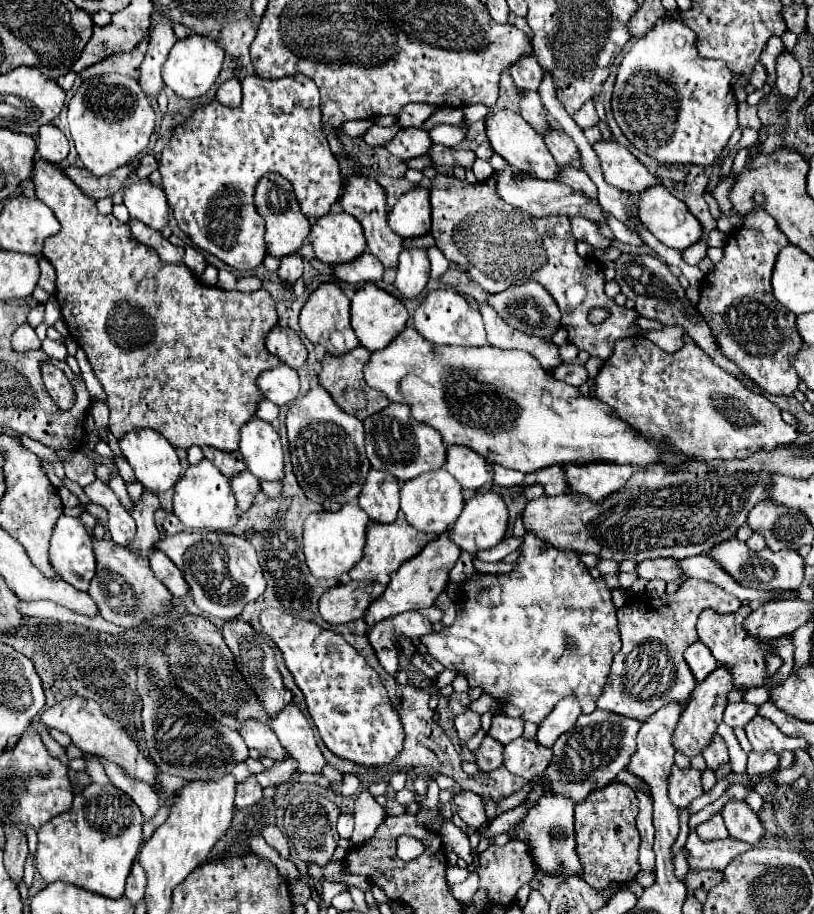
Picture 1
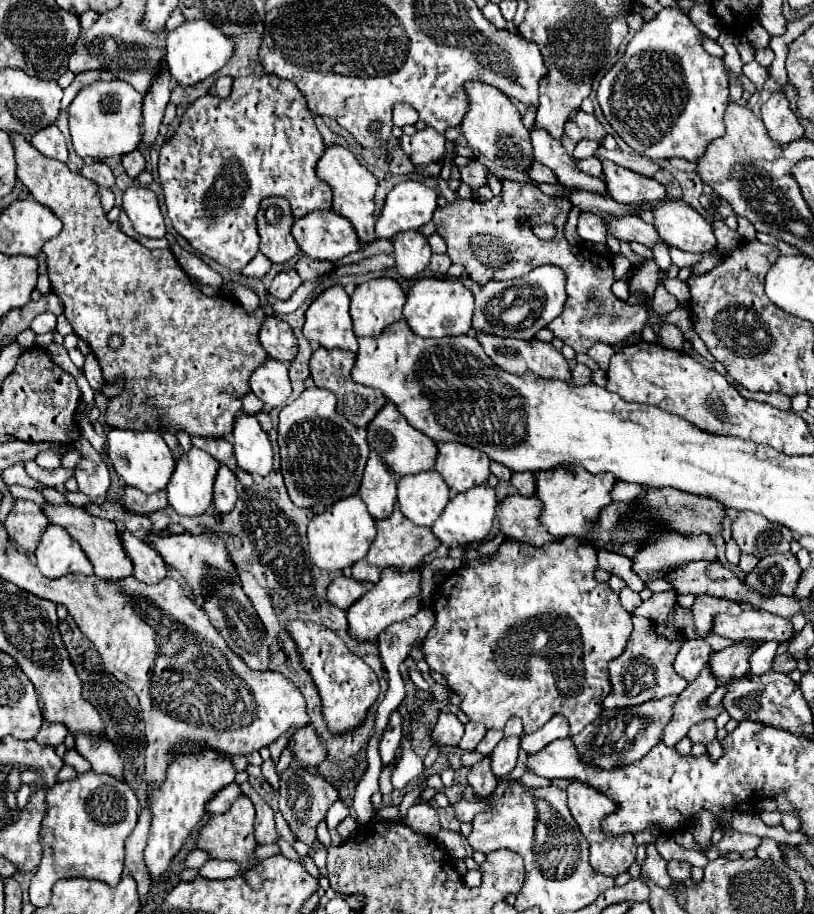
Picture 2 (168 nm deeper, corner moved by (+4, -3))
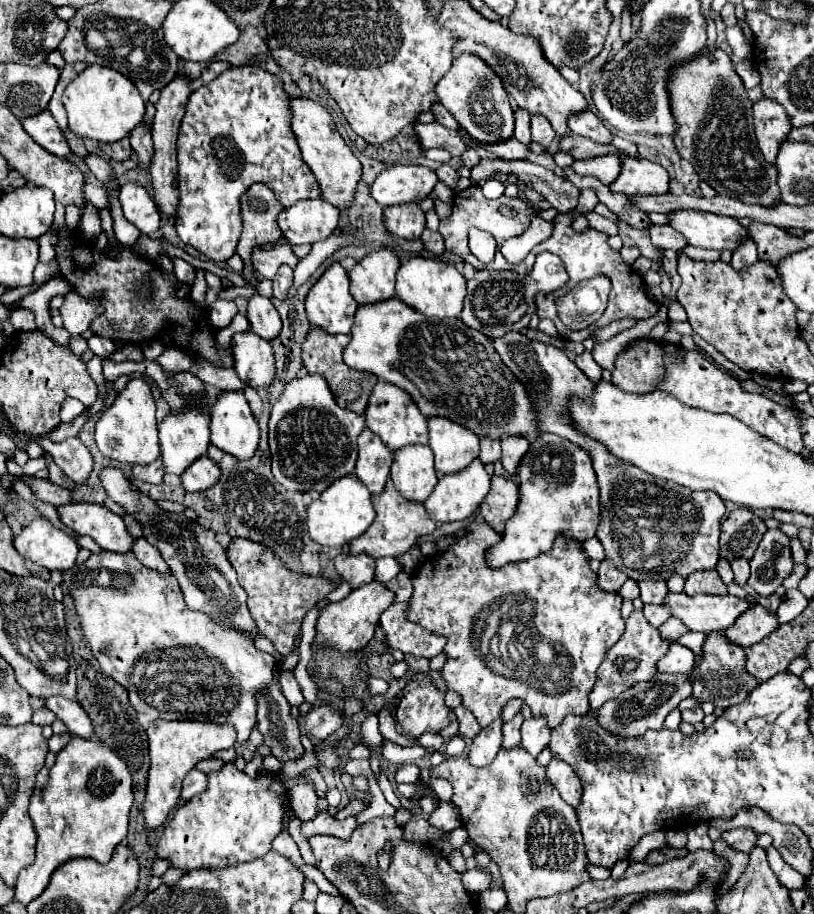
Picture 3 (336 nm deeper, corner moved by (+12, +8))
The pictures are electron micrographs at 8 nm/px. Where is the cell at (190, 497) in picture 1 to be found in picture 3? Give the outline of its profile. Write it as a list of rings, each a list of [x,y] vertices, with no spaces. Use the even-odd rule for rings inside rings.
[[[189,406],[189,410],[185,410],[181,414],[169,412],[163,418],[163,422],[159,422],[159,446],[161,446],[161,458],[163,458],[163,464],[165,464],[165,472],[181,476],[193,460],[207,454],[209,412],[203,406]]]

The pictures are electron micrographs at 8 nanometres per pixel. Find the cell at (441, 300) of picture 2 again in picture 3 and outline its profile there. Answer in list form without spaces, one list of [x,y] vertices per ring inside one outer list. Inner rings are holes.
[[[413,256],[407,262],[403,262],[397,272],[397,298],[425,316],[457,318],[463,310],[465,294],[467,294],[467,286],[463,274],[453,264],[443,260]]]

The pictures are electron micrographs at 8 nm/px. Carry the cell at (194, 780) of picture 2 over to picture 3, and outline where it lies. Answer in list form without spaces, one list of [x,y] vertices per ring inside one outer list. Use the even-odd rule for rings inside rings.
[[[153,720],[147,728],[149,738],[149,754],[151,754],[151,768],[147,780],[147,794],[145,794],[145,822],[151,828],[161,826],[169,812],[175,808],[181,796],[181,784],[189,770],[203,758],[211,758],[213,752],[231,748],[235,744],[235,730],[233,726],[225,724],[209,724],[209,722],[181,722],[181,720]]]

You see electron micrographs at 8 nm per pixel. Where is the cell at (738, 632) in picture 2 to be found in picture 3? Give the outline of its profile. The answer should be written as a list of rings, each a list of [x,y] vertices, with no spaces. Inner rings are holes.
[[[667,592],[663,606],[669,608],[671,616],[681,620],[687,630],[715,632],[727,630],[735,618],[739,618],[751,604],[737,596],[713,596],[713,594],[693,594]]]

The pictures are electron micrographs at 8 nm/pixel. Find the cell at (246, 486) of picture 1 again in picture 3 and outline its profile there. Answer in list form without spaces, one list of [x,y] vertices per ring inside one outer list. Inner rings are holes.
[[[203,456],[203,458],[197,458],[197,462],[189,466],[189,470],[185,470],[185,474],[181,476],[181,482],[187,492],[199,492],[199,490],[211,488],[219,476],[221,476],[219,466],[207,456]]]

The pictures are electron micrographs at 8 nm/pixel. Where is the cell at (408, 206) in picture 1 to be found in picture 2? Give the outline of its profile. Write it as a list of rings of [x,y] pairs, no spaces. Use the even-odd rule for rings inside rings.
[[[405,181],[399,183],[385,199],[383,213],[377,219],[377,237],[393,237],[403,231],[417,231],[421,225],[431,221],[433,211],[437,209],[437,189],[427,187],[419,181]]]

